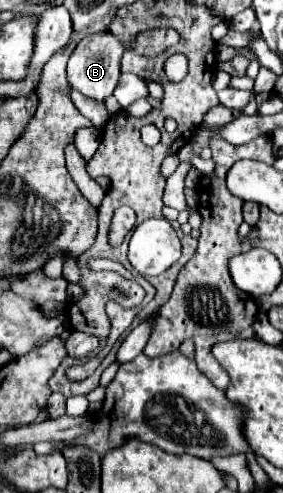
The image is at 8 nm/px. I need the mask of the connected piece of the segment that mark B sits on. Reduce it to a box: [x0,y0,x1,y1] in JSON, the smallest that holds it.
[68,29,126,101]

